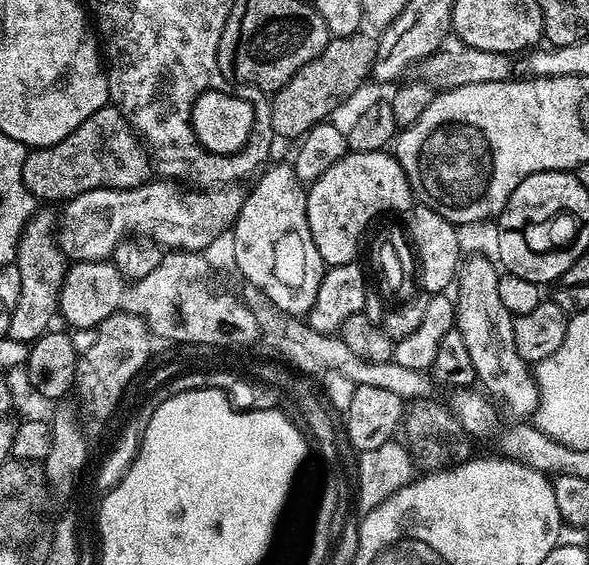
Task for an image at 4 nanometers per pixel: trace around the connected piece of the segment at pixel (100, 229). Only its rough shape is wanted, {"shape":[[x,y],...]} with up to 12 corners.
{"shape":[[155,180],[70,198],[57,221],[72,262],[107,259],[139,230],[203,251],[234,226],[235,187]]}

